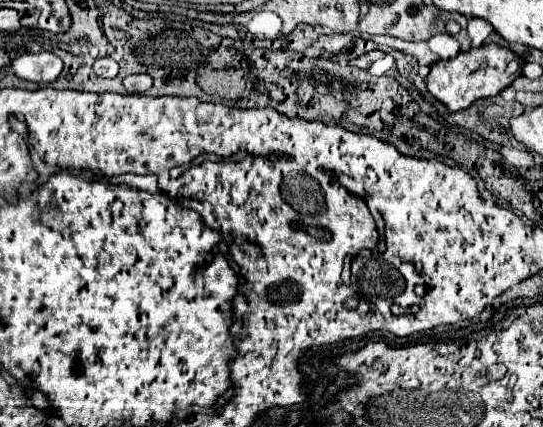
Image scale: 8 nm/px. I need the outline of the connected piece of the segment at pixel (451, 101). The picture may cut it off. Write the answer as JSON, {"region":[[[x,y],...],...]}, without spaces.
{"region":[[[480,45],[470,51],[458,53],[454,59],[436,61],[430,67],[426,85],[428,85],[428,91],[448,107],[448,111],[460,111],[470,107],[474,101],[484,97],[494,97],[502,89],[512,85],[512,81],[520,75],[520,69],[516,73],[506,73],[506,67],[510,61],[518,61],[518,65],[522,65],[520,57],[510,49],[504,49],[498,45]]]}

